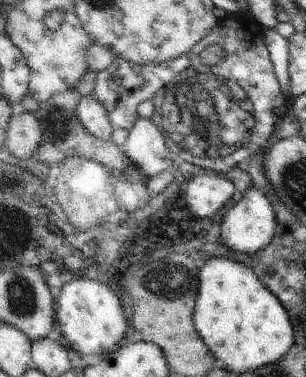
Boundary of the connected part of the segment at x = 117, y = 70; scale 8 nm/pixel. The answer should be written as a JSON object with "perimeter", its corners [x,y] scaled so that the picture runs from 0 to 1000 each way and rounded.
{"perimeter":[[[618,141],[578,154],[529,164],[526,170],[441,170],[395,151],[379,151],[356,180],[343,180],[317,199],[310,239],[301,249],[343,281],[350,308],[363,318],[366,334],[428,345],[448,324],[448,281],[474,265],[493,265],[536,228],[552,223],[572,202],[592,196],[618,180],[624,159]]]}

